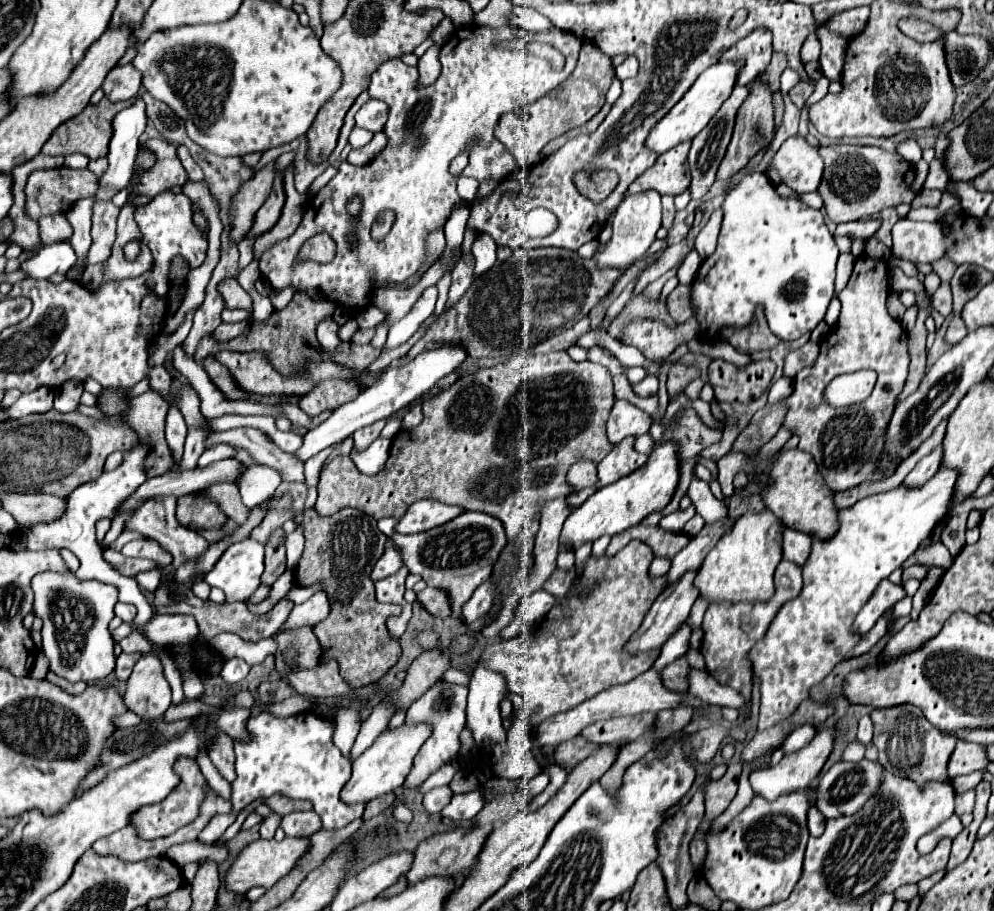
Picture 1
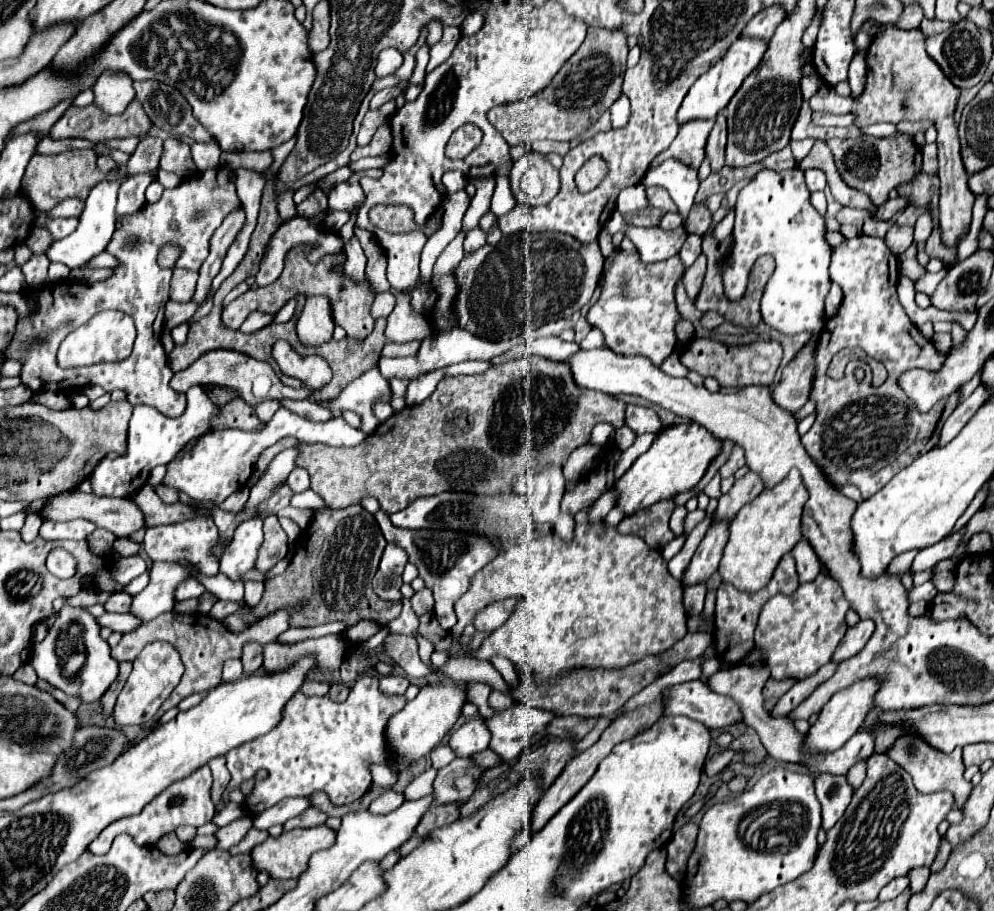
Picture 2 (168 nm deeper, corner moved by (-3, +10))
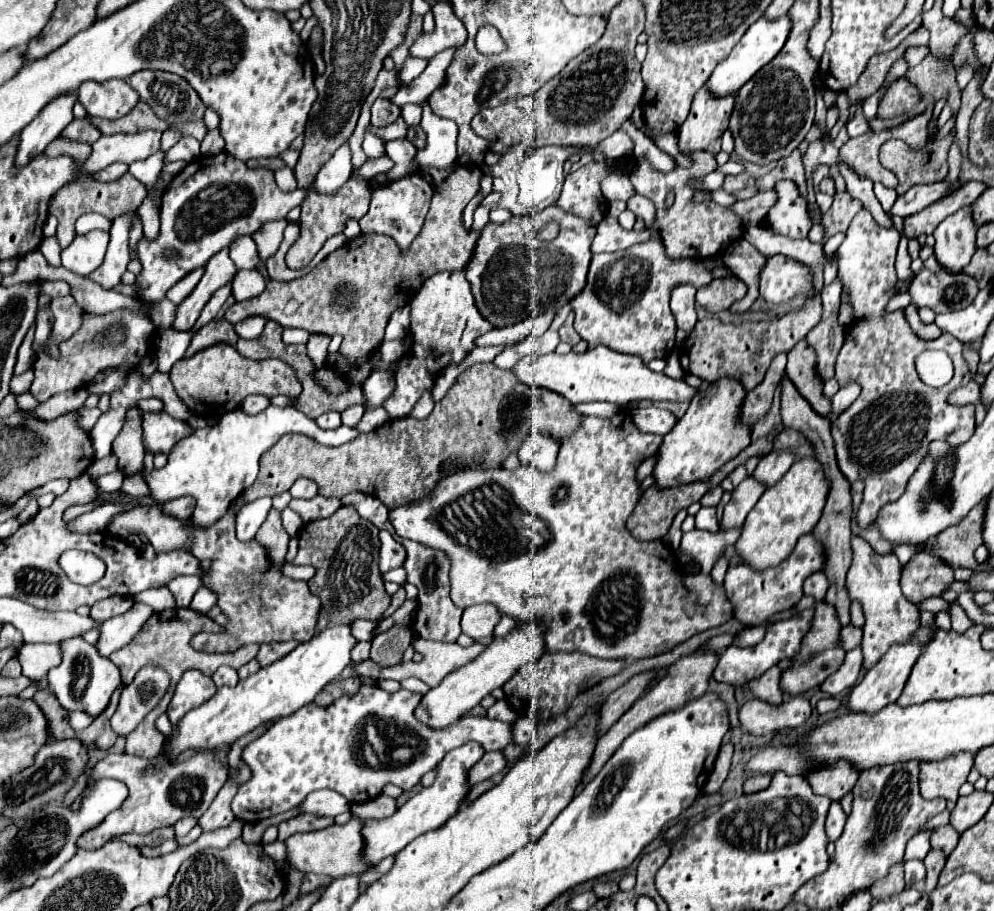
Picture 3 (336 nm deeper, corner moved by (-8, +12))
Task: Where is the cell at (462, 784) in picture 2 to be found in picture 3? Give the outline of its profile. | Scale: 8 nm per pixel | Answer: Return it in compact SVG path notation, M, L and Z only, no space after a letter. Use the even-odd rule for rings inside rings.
M494 751L494 753L484 753L484 757L474 765L474 769L470 771L470 779L468 783L474 785L478 781L484 781L496 773L502 773L506 767L506 757L502 751Z

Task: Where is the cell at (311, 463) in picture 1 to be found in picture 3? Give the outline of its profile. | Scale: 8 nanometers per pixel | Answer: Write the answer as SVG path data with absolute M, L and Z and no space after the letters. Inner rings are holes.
M286 507L286 509L282 511L282 525L290 537L296 537L304 523L302 523L302 519L300 519L300 515L298 515L298 513Z

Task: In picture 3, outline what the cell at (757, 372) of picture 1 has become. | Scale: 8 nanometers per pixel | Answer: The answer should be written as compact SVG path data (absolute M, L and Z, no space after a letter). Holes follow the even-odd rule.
M820 291L814 293L814 299L806 299L800 311L788 311L774 321L742 321L742 323L722 323L718 319L706 317L696 323L694 331L682 345L680 363L682 369L690 375L700 377L702 381L718 381L722 377L738 379L748 391L762 383L770 361L778 353L788 353L808 331L818 325L822 319L822 301Z

